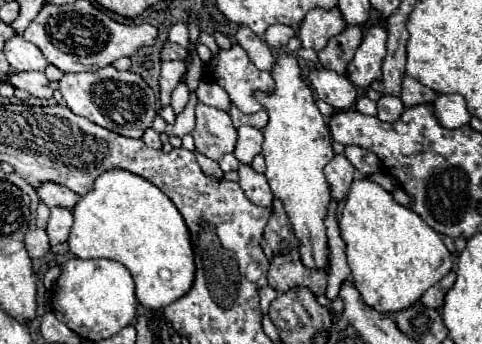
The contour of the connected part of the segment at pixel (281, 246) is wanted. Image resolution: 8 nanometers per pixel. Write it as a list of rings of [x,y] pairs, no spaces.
[[[274,200],[272,204],[272,216],[264,228],[264,238],[262,238],[262,250],[266,254],[266,258],[270,260],[270,270],[268,270],[268,282],[270,286],[276,290],[276,292],[288,292],[290,288],[298,288],[298,286],[304,286],[308,290],[314,292],[314,296],[320,296],[324,294],[326,290],[326,282],[328,282],[328,272],[324,270],[310,270],[302,264],[300,260],[300,254],[298,254],[298,240],[292,232],[292,226],[286,218],[286,212],[280,204],[280,200]]]

